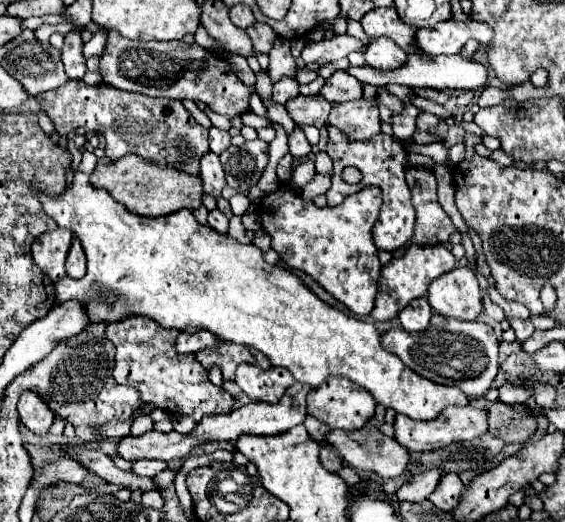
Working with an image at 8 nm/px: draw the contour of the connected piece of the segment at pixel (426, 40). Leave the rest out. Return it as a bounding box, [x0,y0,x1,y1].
[414,19,494,55]

